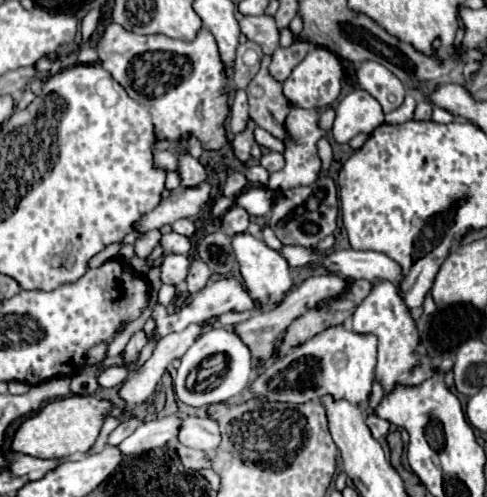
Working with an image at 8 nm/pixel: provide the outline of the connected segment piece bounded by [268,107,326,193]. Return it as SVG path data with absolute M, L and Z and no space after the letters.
M292 107L292 111L286 117L286 129L288 135L292 137L292 141L286 141L286 165L282 171L276 171L270 175L268 181L268 189L270 191L286 191L290 187L306 187L310 183L314 183L314 179L318 179L320 175L320 159L316 153L316 141L320 137L326 137L326 133L318 127L318 117L320 111L318 109L300 109L300 107Z

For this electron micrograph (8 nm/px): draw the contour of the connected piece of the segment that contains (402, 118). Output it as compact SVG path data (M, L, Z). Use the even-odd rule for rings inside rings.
M406 95L404 103L396 111L392 111L392 113L386 115L386 121L388 123L406 123L406 121L410 121L412 115L414 115L414 105L416 105L414 97L412 95Z

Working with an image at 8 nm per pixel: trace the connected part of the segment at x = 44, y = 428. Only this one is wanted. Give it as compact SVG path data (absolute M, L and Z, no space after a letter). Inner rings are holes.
M70 395L64 399L54 399L20 423L12 437L10 451L40 459L68 459L72 455L82 455L96 441L108 409L112 409L112 405L96 399L94 395Z

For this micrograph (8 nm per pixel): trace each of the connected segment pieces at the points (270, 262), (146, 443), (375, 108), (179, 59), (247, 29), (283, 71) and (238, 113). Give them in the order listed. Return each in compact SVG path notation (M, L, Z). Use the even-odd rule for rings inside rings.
M250 233L234 235L232 247L236 251L240 273L250 297L260 305L262 311L272 311L274 307L278 307L278 303L282 301L282 295L286 295L286 291L290 291L292 287L292 277L290 277L286 259L278 251L270 249L262 239L252 237Z
M176 415L142 423L132 435L128 435L118 445L118 449L122 455L138 455L142 451L162 447L164 443L176 439L178 427L180 427L180 419Z
M354 89L336 105L336 119L330 137L336 143L348 143L358 133L372 133L384 123L380 103L366 91Z
M110 23L100 35L96 43L96 51L98 51L102 67L110 71L110 75L126 89L126 93L134 101L148 107L150 115L154 117L154 129L156 129L158 141L160 139L178 141L180 137L196 135L206 149L220 149L222 145L226 145L222 123L228 115L230 81L224 75L224 63L220 59L214 35L210 35L206 27L200 29L198 37L192 43L186 43L166 35L136 35L136 33L124 31L116 23Z
M258 15L258 17L242 17L238 21L240 25L240 31L250 39L250 41L256 41L262 51L266 55L272 55L274 49L278 47L278 29L276 29L276 23L272 17L268 15Z
M294 41L292 47L288 47L288 49L278 47L276 53L272 55L272 65L270 65L272 77L278 81L284 81L290 75L290 71L294 69L294 65L298 65L300 59L304 59L308 49L310 49L308 41Z
M238 89L230 105L230 131L232 133L244 131L246 121L248 121L248 99L246 99L246 91Z

